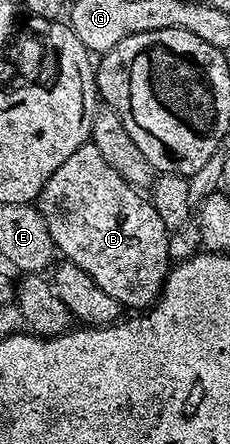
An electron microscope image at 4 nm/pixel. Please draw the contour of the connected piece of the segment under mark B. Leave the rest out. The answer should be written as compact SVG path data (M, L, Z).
M92 143L82 145L76 151L72 151L72 155L68 155L68 159L64 159L64 163L60 163L60 167L56 167L56 171L52 171L52 179L48 179L48 183L44 183L42 193L39 195L36 208L42 212L43 217L48 223L48 231L54 240L54 248L65 260L76 263L85 273L92 275L92 279L96 279L96 283L105 293L112 295L112 299L116 299L119 306L130 308L130 311L142 311L154 304L162 293L162 284L166 282L166 275L172 268L172 260L169 257L169 237L170 233L164 227L164 222L160 220L160 215L156 215L156 207L148 200L139 190L133 189L124 179L120 179L120 175L116 175L116 171L112 167L108 167L108 163L104 160L100 151L96 151L96 147Z

